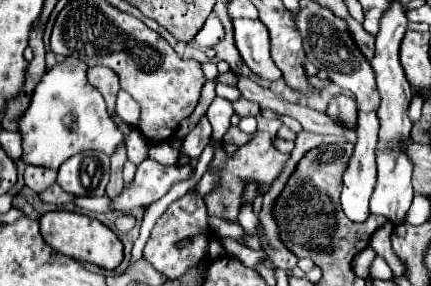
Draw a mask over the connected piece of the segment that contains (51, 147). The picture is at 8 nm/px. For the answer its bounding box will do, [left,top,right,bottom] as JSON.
[18,58,124,170]

